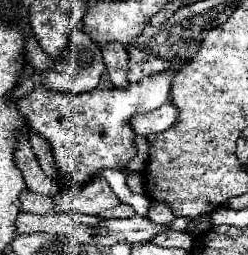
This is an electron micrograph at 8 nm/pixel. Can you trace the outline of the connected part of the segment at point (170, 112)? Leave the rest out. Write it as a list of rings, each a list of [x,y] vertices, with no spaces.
[[[165,103],[157,107],[155,111],[149,113],[139,113],[129,119],[129,127],[137,135],[147,135],[147,133],[161,133],[177,123],[177,107],[171,103]]]

